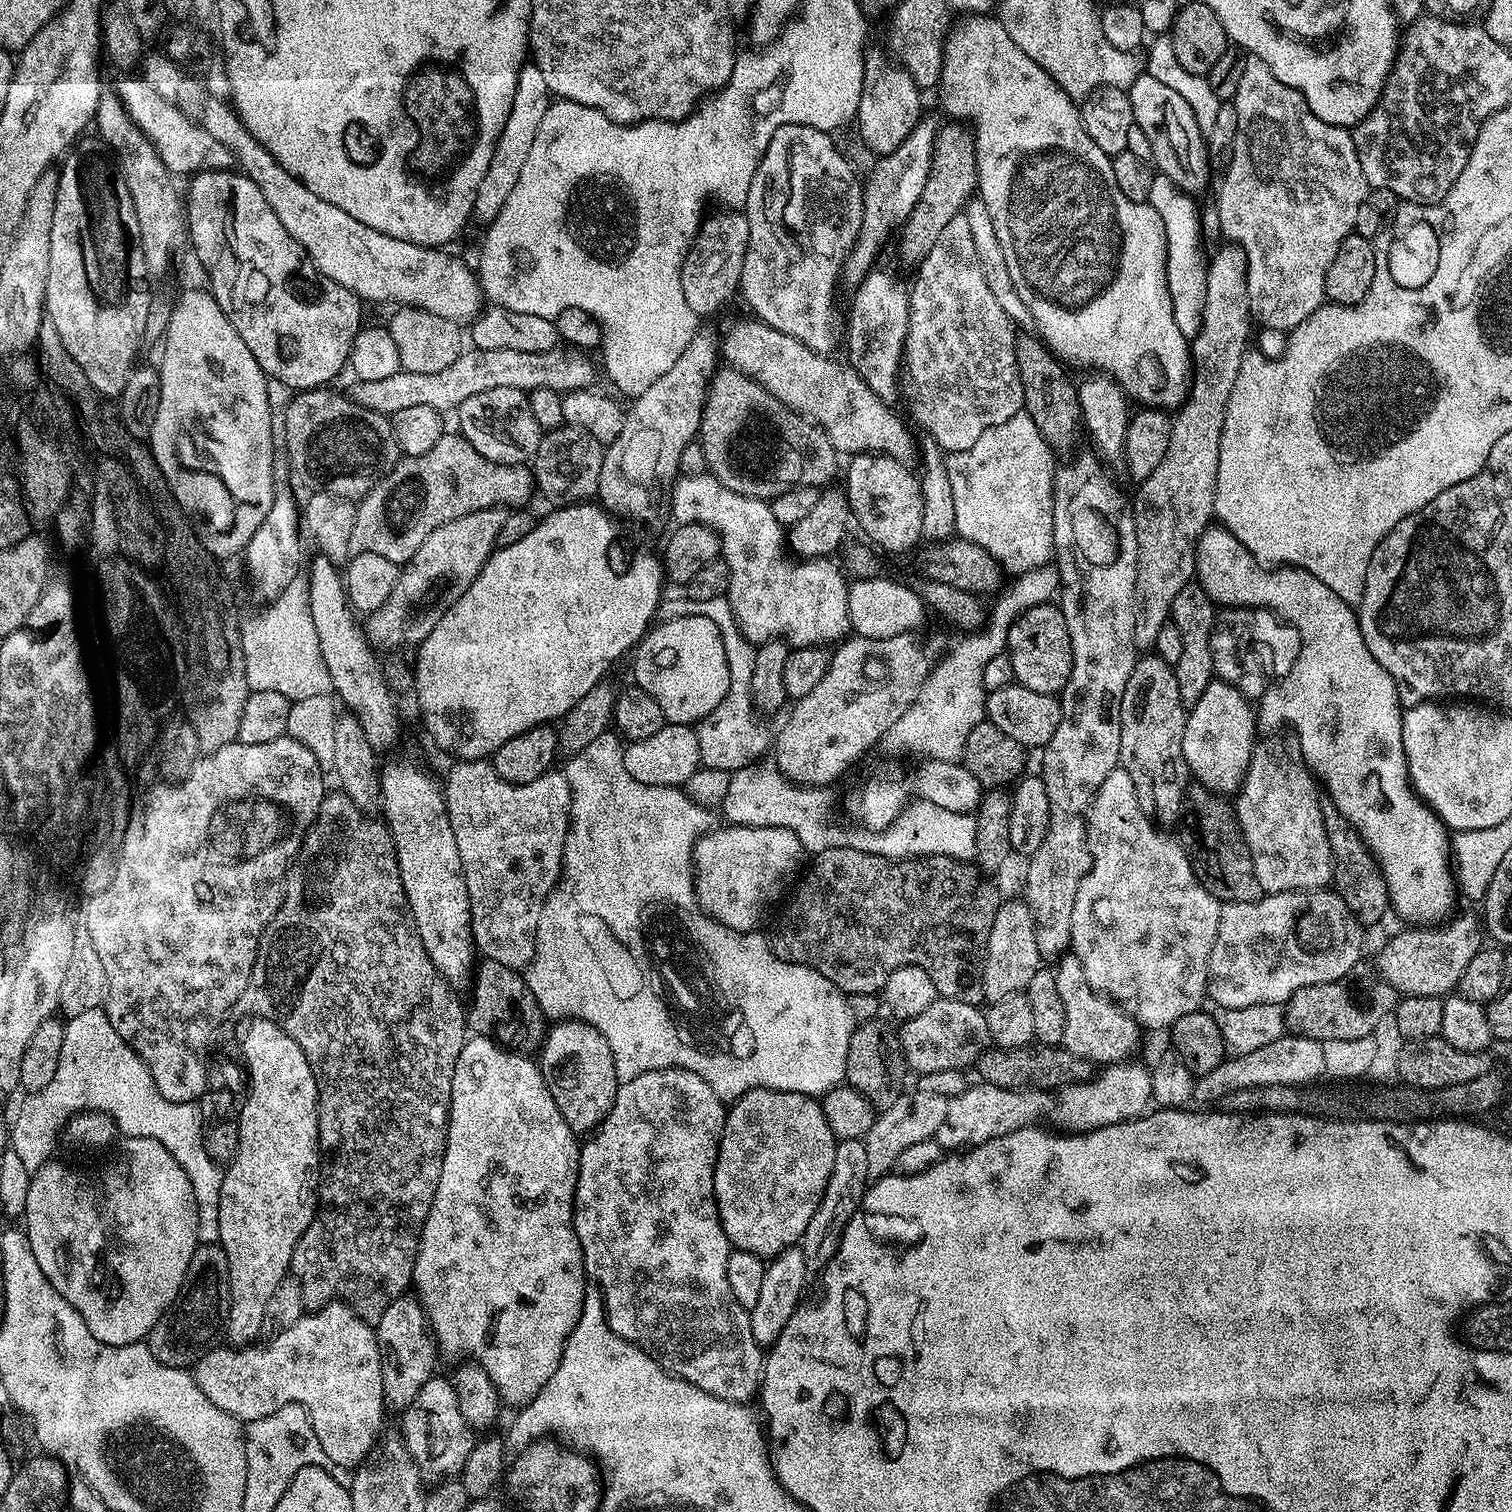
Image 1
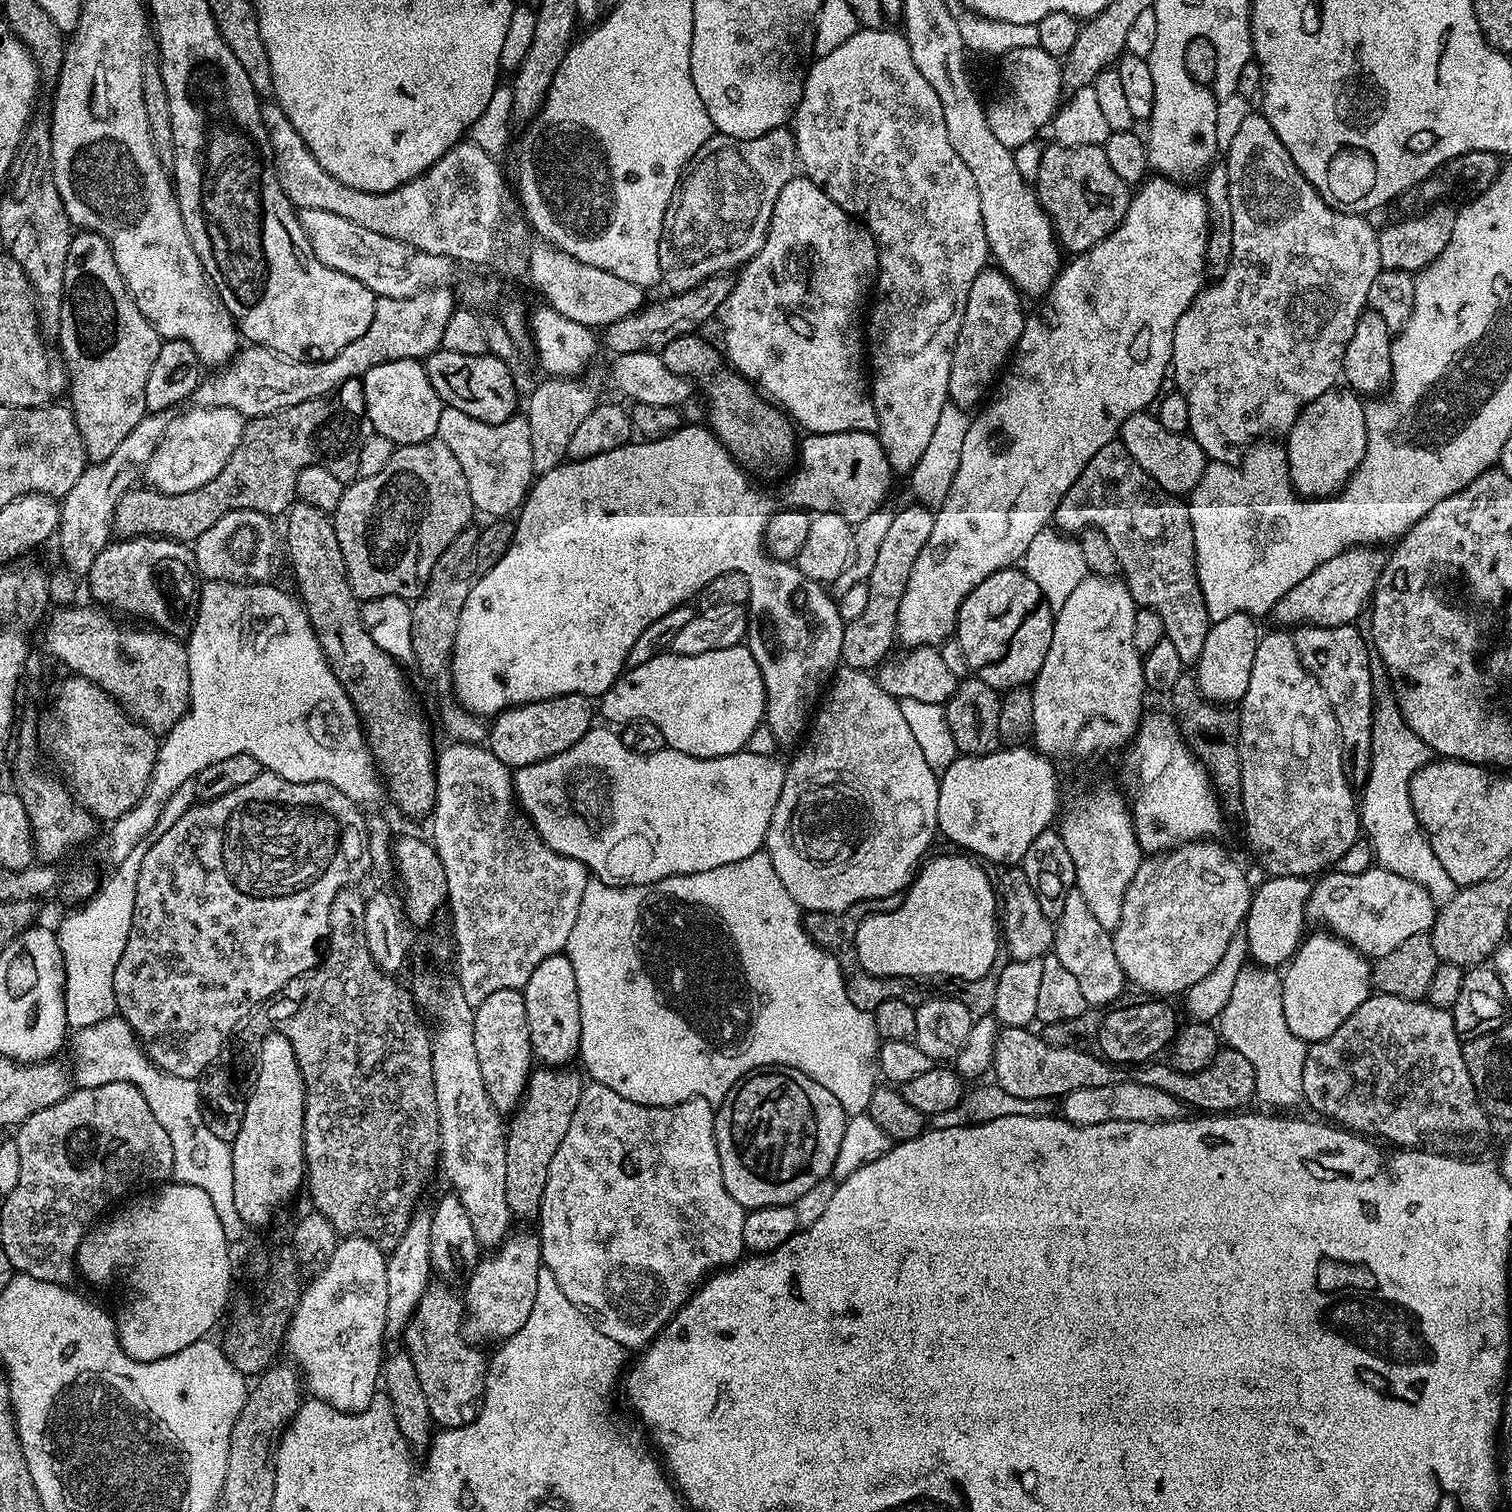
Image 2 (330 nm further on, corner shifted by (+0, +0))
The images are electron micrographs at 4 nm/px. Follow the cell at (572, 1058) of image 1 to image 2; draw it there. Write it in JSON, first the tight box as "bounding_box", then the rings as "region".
{"bounding_box":[522,954,582,1066],"region":[[[567,954],[551,956],[546,958],[546,962],[538,962],[538,970],[530,974],[530,982],[526,982],[522,991],[533,1057],[544,1066],[571,1065],[580,1050],[582,1022],[578,1006],[578,982],[574,982],[574,966],[570,966]]]}

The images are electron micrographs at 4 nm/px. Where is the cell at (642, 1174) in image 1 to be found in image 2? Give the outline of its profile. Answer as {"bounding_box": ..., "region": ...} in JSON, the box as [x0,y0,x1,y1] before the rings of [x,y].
{"bounding_box":[538,1082,746,1350],"region":[[[588,1082],[578,1098],[578,1110],[574,1110],[574,1118],[570,1118],[566,1138],[562,1138],[562,1146],[558,1146],[550,1162],[550,1174],[546,1174],[546,1190],[542,1194],[538,1217],[540,1259],[543,1267],[554,1274],[554,1282],[558,1282],[562,1294],[583,1308],[592,1317],[598,1330],[606,1334],[606,1338],[614,1338],[614,1342],[626,1350],[643,1350],[662,1329],[667,1328],[677,1310],[688,1301],[689,1296],[704,1283],[709,1274],[725,1266],[735,1265],[745,1255],[746,1249],[742,1242],[745,1211],[730,1194],[730,1190],[726,1190],[726,1182],[722,1182],[722,1162],[718,1158],[716,1145],[716,1114],[710,1101],[695,1096],[669,1108],[642,1106],[638,1102],[622,1098],[622,1094],[614,1094],[610,1086]]]}

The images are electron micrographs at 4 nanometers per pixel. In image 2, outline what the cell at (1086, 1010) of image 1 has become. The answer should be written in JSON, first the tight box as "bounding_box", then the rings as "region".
{"bounding_box":[1054,891,1126,1006],"region":[[[1078,891],[1066,893],[1066,906],[1054,922],[1054,955],[1058,962],[1062,962],[1062,966],[1066,966],[1066,970],[1070,970],[1070,974],[1074,974],[1074,978],[1078,978],[1078,987],[1081,988],[1088,1005],[1112,1006],[1119,1001],[1116,999],[1123,994],[1124,988],[1126,989],[1126,977],[1122,966],[1118,966],[1118,954],[1114,954],[1112,932],[1101,926],[1098,918],[1094,918],[1093,912],[1086,906],[1082,894]]]}

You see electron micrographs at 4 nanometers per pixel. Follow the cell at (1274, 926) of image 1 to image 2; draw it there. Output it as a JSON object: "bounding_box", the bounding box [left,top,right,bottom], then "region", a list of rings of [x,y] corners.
{"bounding_box":[1307,866,1437,958],"region":[[[1373,866],[1362,874],[1331,871],[1312,885],[1308,898],[1307,919],[1317,920],[1331,935],[1344,940],[1366,957],[1379,958],[1398,950],[1406,938],[1428,932],[1436,921],[1437,904],[1410,878]]]}

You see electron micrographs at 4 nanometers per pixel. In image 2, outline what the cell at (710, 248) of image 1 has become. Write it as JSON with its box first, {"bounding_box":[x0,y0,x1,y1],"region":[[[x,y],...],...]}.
{"bounding_box":[658,127,797,293],"region":[[[787,127],[775,128],[749,140],[713,134],[692,155],[692,161],[684,168],[680,182],[672,191],[666,206],[658,242],[661,281],[665,285],[668,283],[673,293],[685,292],[706,282],[706,278],[723,276],[747,264],[754,254],[758,254],[758,250],[762,250],[774,202],[778,202],[782,186],[786,186],[786,182],[790,182],[797,172],[796,138]]]}

